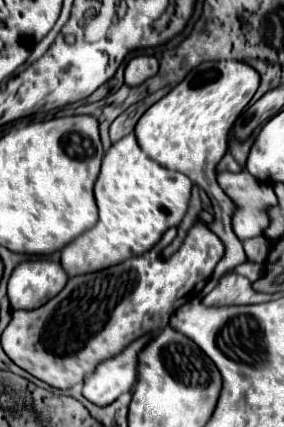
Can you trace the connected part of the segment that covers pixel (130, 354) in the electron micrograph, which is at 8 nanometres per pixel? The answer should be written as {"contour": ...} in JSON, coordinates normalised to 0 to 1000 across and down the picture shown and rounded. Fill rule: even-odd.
{"contour":[[[500,787],[415,834],[352,848],[331,876],[303,885],[289,923],[338,951],[380,951],[423,923],[458,918],[479,895],[479,834],[521,796],[528,787]]]}

